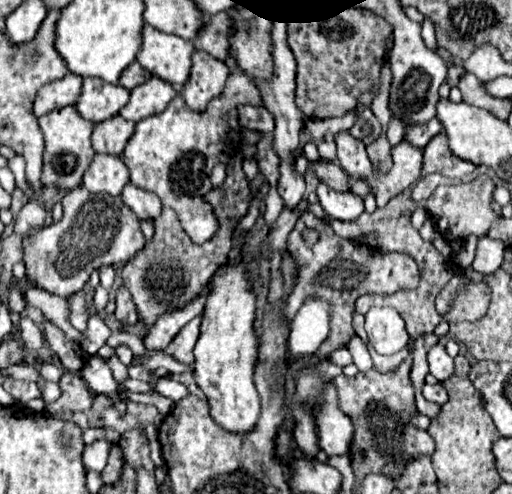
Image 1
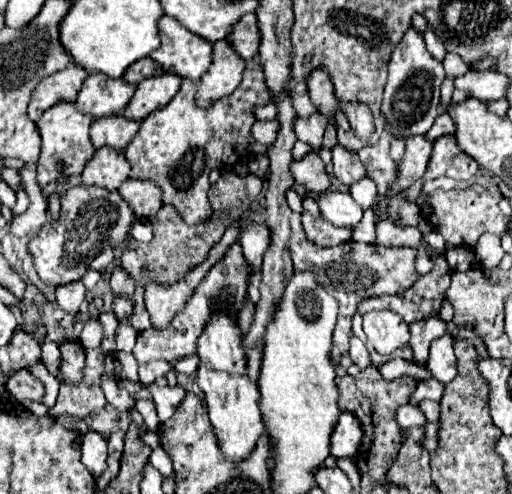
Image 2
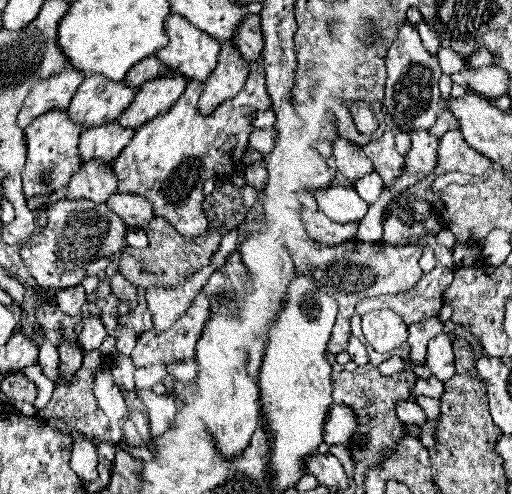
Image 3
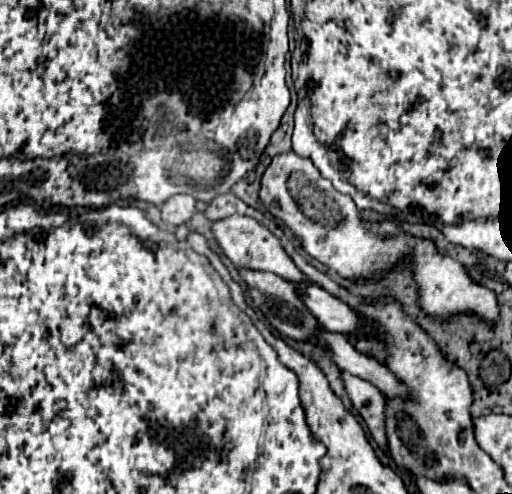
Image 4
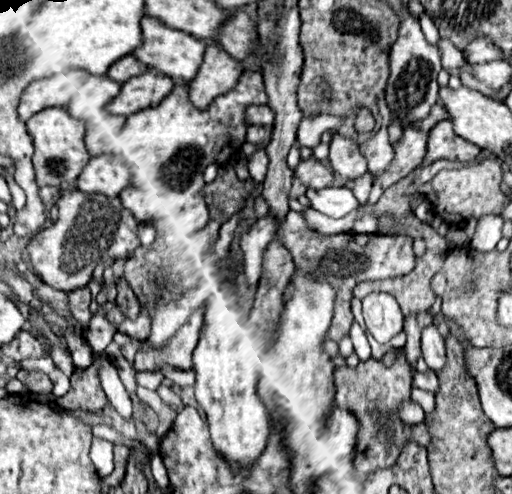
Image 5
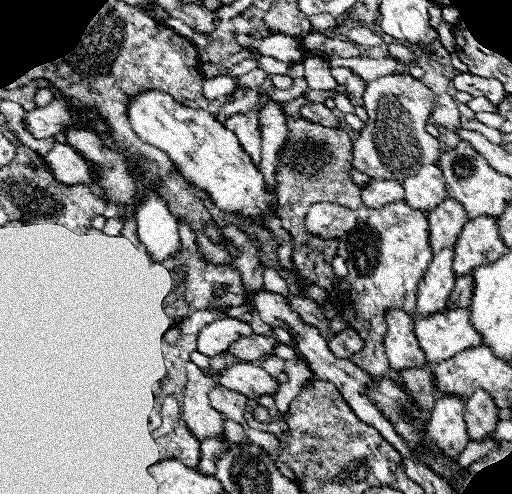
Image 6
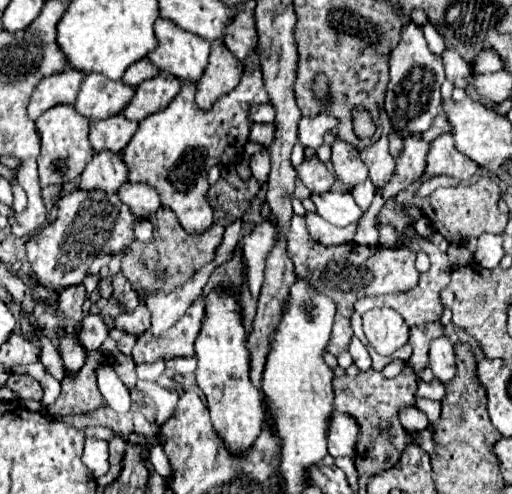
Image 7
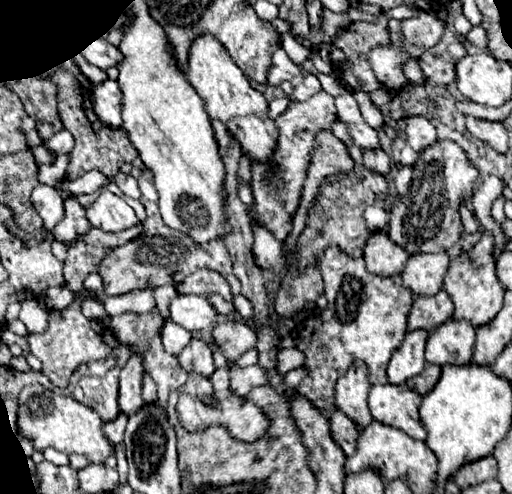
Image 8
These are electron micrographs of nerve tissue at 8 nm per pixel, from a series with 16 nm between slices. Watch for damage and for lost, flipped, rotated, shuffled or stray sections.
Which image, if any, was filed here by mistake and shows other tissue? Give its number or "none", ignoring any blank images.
4

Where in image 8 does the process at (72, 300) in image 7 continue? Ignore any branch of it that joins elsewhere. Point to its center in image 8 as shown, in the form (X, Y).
(420, 132)

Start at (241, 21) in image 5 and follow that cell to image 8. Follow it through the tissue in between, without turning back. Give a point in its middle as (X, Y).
(344, 432)

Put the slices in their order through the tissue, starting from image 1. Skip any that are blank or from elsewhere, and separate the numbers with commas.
1, 6, 5, 7, 3, 2, 8

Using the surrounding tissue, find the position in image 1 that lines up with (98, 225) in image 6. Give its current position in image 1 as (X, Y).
(353, 368)

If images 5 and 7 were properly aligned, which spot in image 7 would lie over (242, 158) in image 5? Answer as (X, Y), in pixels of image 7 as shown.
(245, 158)

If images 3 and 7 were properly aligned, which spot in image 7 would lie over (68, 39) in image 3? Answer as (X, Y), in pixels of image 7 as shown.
(68, 38)

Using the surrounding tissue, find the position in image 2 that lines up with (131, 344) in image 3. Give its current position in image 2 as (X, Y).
(131, 343)

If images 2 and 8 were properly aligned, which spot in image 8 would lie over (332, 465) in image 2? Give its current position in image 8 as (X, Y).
(111, 70)

